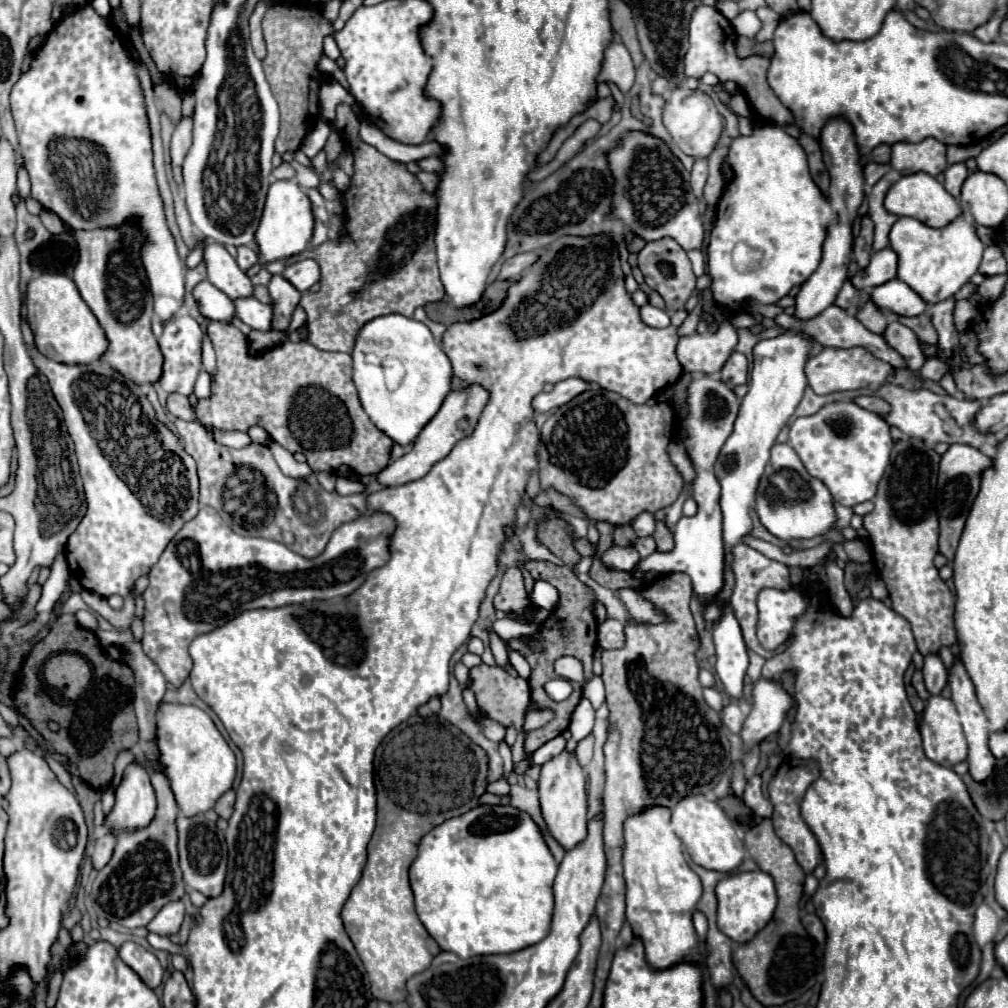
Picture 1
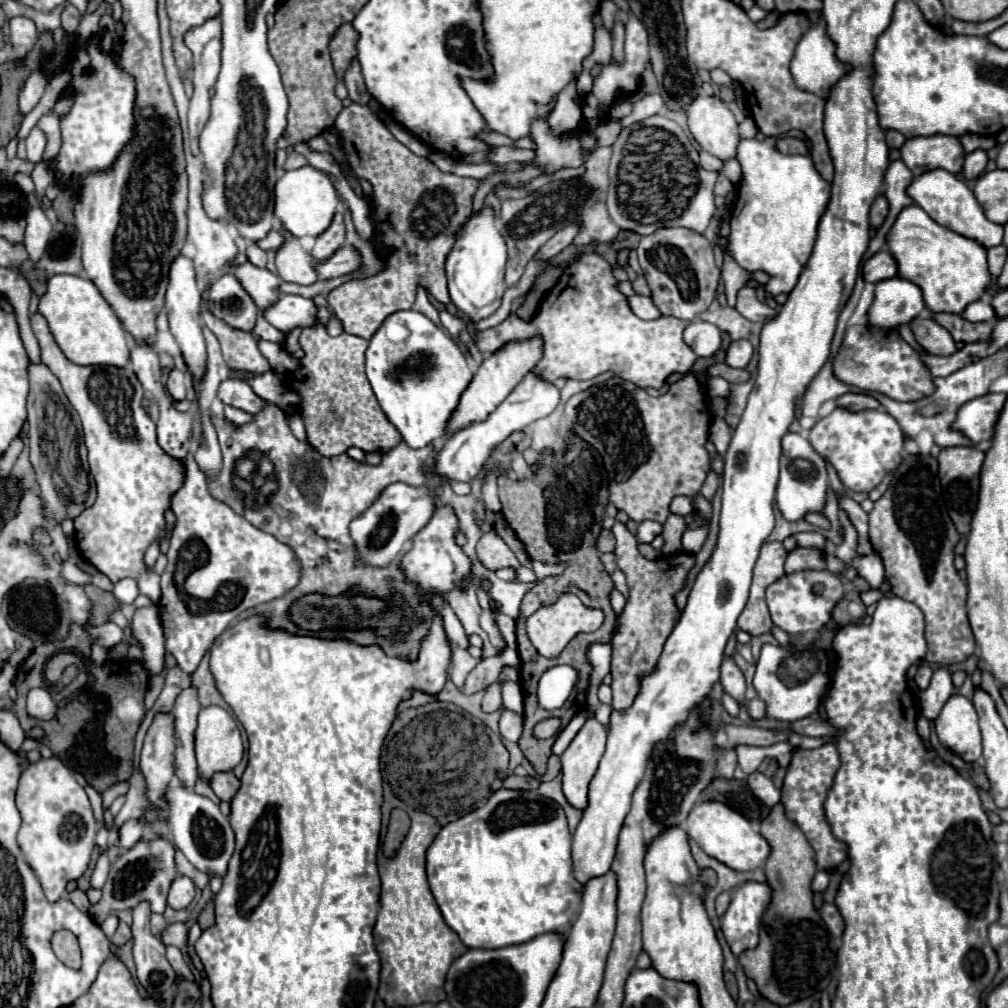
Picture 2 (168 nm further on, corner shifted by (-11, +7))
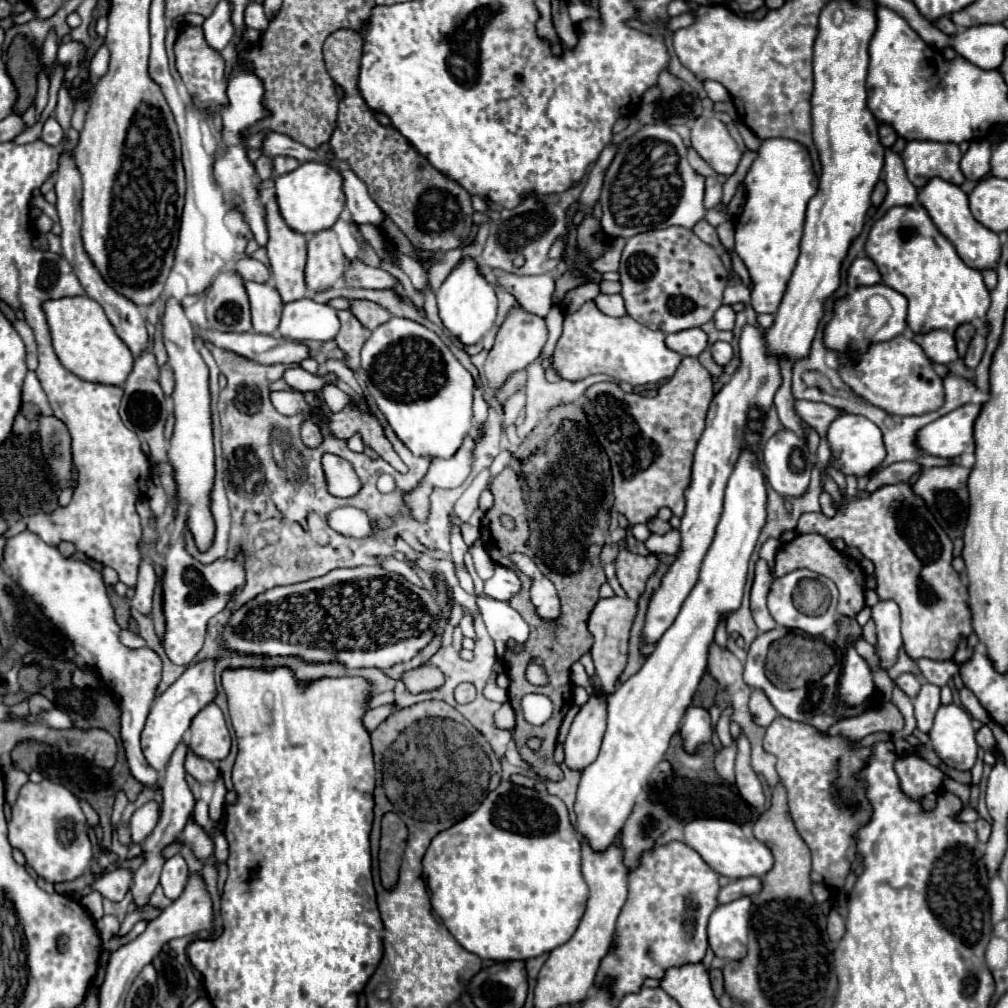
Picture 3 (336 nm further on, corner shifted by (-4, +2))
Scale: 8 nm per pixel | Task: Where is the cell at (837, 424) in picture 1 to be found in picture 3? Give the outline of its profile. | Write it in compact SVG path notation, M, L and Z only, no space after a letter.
M839 415L831 423L831 427L827 429L825 437L829 441L831 453L835 455L831 467L837 469L837 471L841 471L845 477L847 475L855 475L857 479L859 477L867 477L887 457L887 451L883 447L883 435L881 435L879 427L873 421L869 421L867 417L863 417L863 415Z

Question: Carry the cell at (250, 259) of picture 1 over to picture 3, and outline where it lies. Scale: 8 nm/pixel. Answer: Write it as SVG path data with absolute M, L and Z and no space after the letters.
M243 257L241 261L237 261L237 265L235 265L235 271L245 279L245 281L267 281L269 279L269 269L261 263L261 261L257 261L257 259L253 259L253 257Z

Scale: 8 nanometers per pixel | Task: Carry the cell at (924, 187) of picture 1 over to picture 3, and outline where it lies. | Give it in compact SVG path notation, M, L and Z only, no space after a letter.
M931 179L923 189L919 189L917 193L919 203L927 209L927 213L931 215L935 227L939 227L941 235L945 239L949 239L959 257L973 269L987 269L987 267L997 267L999 255L1001 255L1001 243L997 233L993 233L991 229L983 227L969 209L969 199L967 195L953 183L947 183L945 179Z

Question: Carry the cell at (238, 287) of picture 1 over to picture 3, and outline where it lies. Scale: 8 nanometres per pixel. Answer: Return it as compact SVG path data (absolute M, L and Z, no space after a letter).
M245 281L245 289L251 303L251 317L253 317L253 331L263 335L273 335L277 331L283 301L279 291L273 283L255 283Z

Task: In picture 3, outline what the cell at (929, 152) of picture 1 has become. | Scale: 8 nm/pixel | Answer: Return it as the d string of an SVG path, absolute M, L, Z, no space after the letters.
M909 141L901 153L909 181L921 189L931 177L941 177L949 183L961 185L965 181L959 161L961 151L955 143Z

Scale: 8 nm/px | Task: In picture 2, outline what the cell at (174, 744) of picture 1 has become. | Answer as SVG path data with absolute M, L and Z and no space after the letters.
M220 706L202 708L198 714L198 728L196 728L196 760L202 778L206 780L210 778L210 774L232 770L242 760L242 754L244 754L242 736L234 718Z

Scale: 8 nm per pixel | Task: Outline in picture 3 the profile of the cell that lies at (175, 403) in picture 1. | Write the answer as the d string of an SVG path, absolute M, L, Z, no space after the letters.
M163 365L163 367L161 367L161 377L159 377L159 385L161 385L163 393L165 393L167 397L171 397L173 389L175 389L175 381L173 381L173 371L171 371L171 367L169 367L169 365Z

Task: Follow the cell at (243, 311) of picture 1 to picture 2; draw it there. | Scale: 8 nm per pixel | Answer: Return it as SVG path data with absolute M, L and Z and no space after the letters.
M282 296L270 310L264 312L264 318L278 328L280 332L292 332L294 328L306 328L318 324L318 306L314 300L304 296Z

